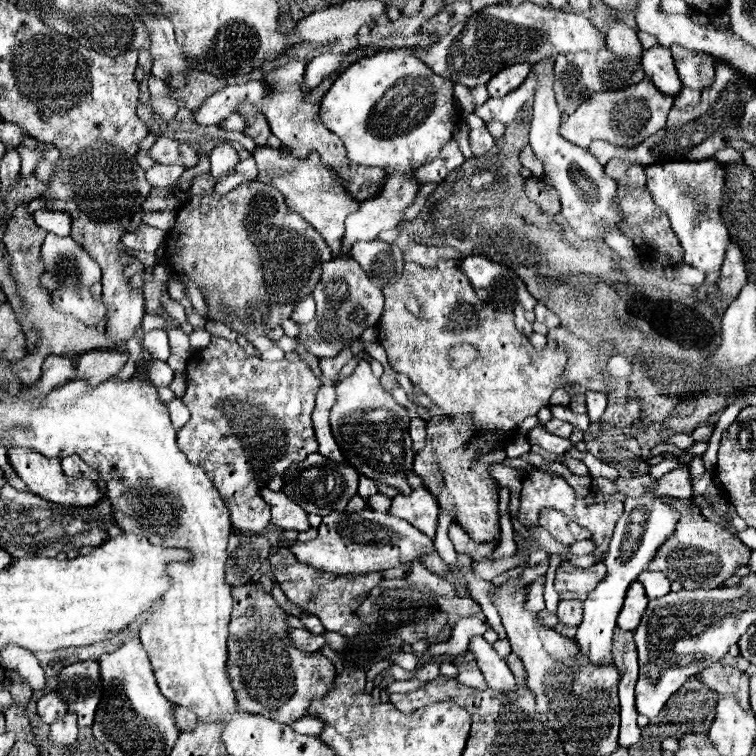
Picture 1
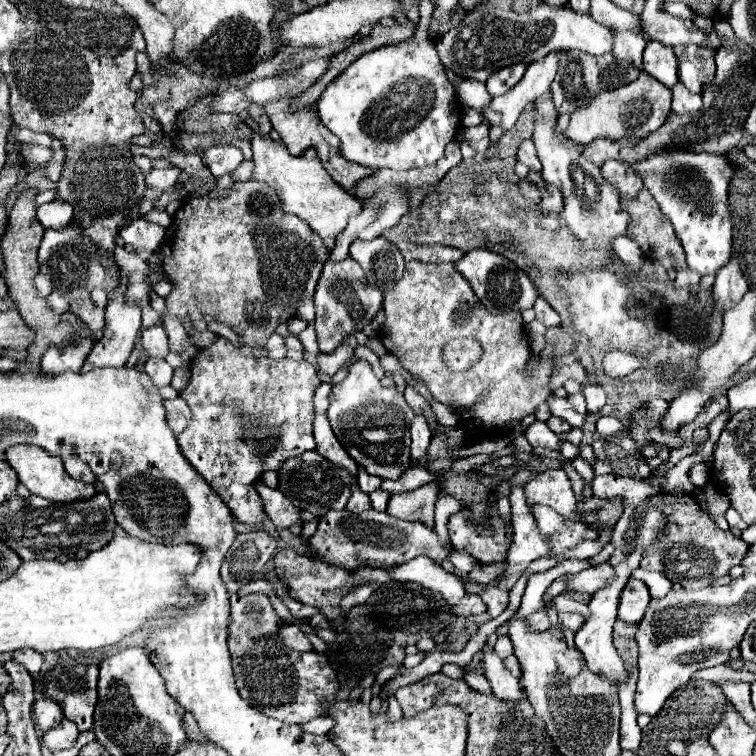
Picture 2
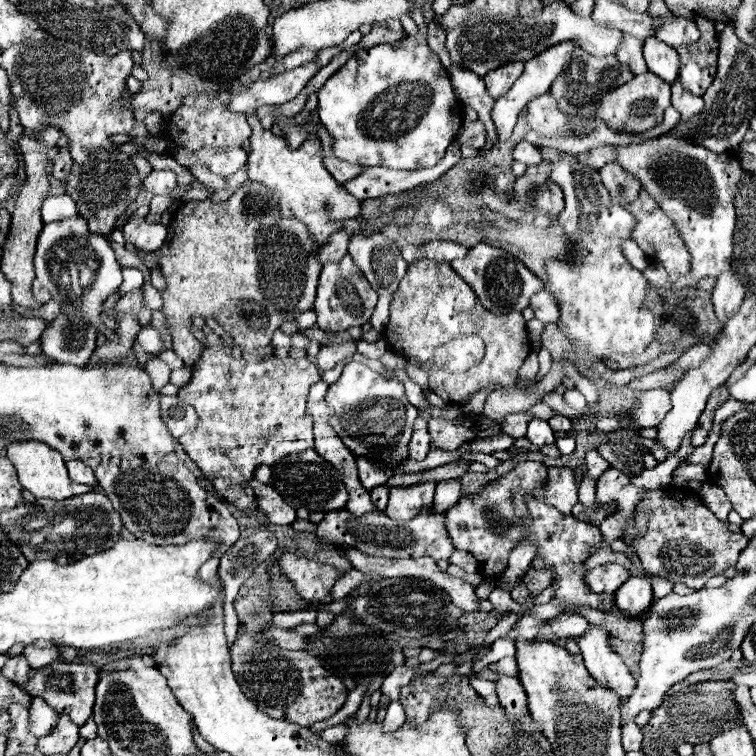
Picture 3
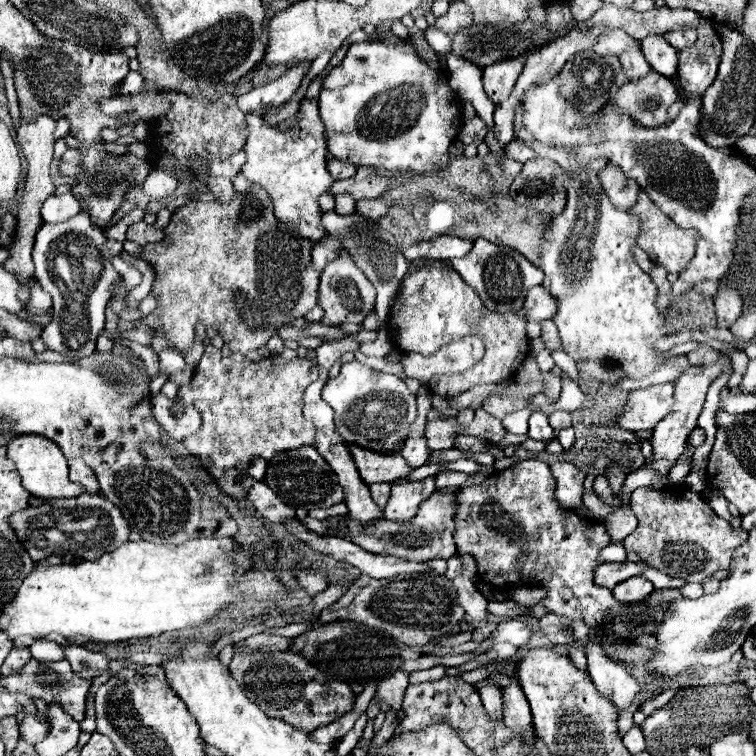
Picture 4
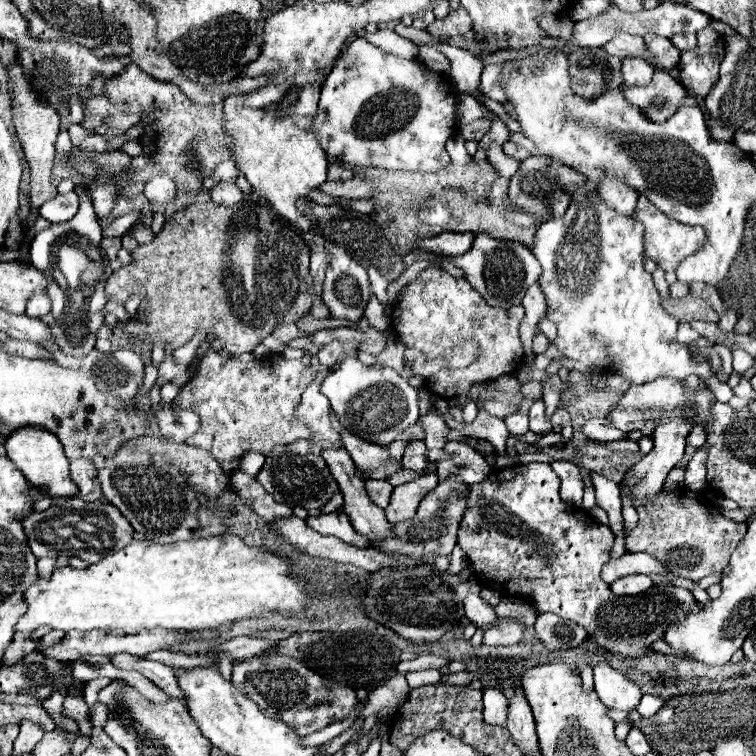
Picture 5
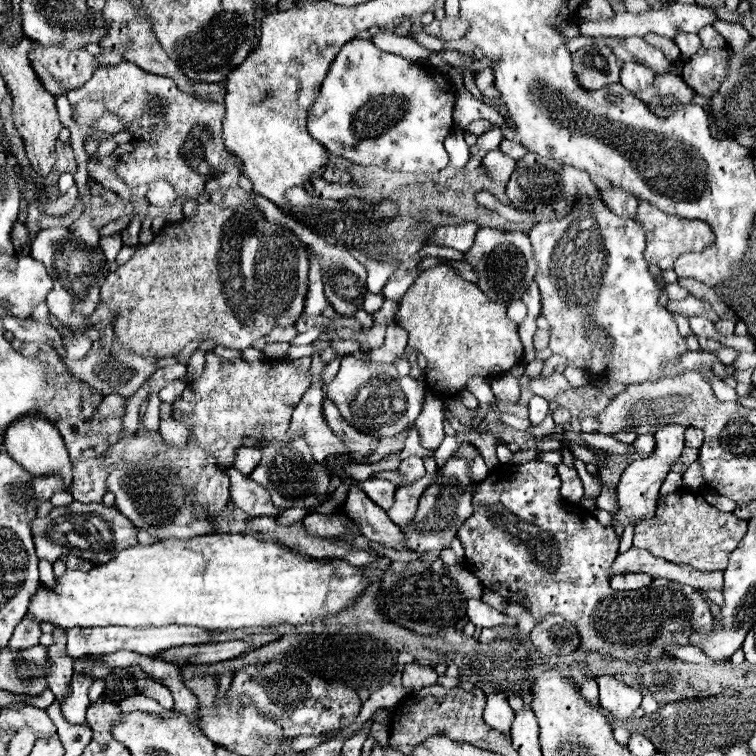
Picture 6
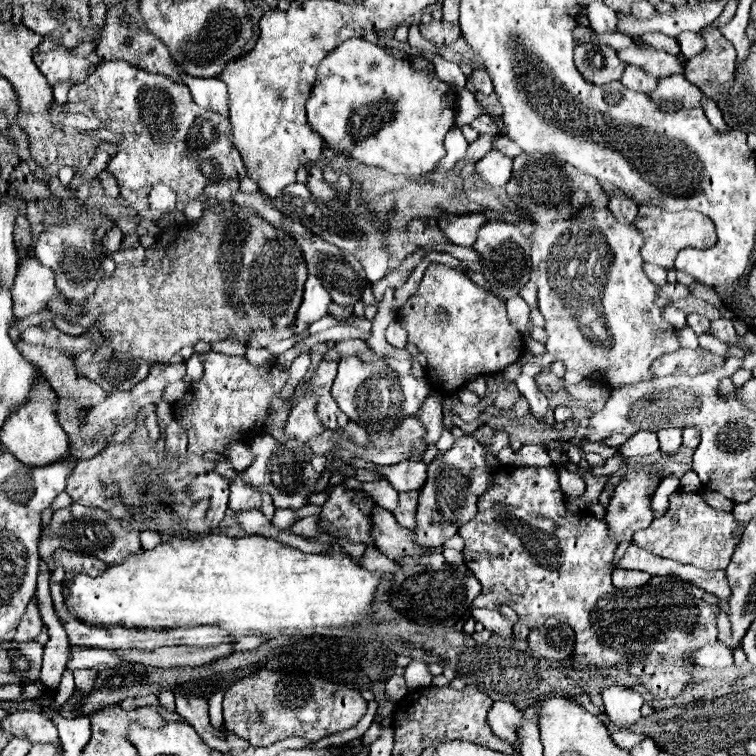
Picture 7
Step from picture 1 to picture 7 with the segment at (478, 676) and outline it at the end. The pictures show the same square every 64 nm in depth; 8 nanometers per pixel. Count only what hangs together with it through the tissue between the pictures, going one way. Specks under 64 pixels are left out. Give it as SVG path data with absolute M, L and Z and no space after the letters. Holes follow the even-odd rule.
M496 700L492 708L488 710L488 724L496 736L502 736L502 740L510 740L510 744L516 744L516 728L518 720L522 720L522 712L516 710L510 702Z

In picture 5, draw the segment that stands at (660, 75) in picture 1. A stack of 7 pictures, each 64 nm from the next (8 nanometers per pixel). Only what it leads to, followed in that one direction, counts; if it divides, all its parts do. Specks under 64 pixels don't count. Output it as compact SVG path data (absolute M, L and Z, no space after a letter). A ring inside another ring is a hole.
M644 36L644 44L648 48L648 52L652 52L654 56L654 66L658 70L664 70L664 72L670 72L676 68L678 60L680 60L680 52L678 48L674 48L670 44L668 38L662 38L662 36Z

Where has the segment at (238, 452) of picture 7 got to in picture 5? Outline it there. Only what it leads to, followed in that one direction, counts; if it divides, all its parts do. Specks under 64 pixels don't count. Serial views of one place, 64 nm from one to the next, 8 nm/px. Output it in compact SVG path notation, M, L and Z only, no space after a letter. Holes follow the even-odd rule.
M246 452L246 456L242 458L242 464L240 464L240 470L250 476L258 476L262 466L264 466L264 456L260 452Z

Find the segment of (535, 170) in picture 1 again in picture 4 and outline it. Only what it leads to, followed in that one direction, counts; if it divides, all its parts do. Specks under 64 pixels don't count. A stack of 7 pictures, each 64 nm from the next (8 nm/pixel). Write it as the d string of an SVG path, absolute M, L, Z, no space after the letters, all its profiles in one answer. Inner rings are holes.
M522 140L510 142L510 144L506 146L506 156L508 156L508 158L514 158L516 162L528 162L528 160L536 160L536 158L538 158L538 154L536 154L532 148L528 148Z

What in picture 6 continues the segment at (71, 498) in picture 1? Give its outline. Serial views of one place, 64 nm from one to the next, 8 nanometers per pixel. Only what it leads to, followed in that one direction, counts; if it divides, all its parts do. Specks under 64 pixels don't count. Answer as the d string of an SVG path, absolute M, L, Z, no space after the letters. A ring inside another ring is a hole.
M24 416L22 420L16 420L6 430L4 446L6 446L8 454L26 472L30 472L32 476L58 474L58 476L62 476L62 488L60 490L64 490L64 492L70 490L70 484L72 484L72 462L68 458L68 452L66 452L66 446L64 446L64 440L62 440L60 432L54 430L48 420L42 420L40 416Z

